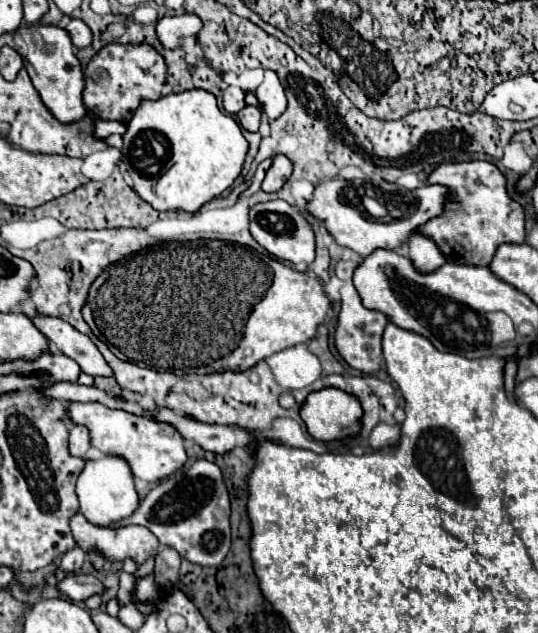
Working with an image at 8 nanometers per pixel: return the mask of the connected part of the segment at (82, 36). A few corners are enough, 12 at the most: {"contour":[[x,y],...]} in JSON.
{"contour":[[65,19],[63,29],[77,49],[91,43],[91,31],[79,19]]}

